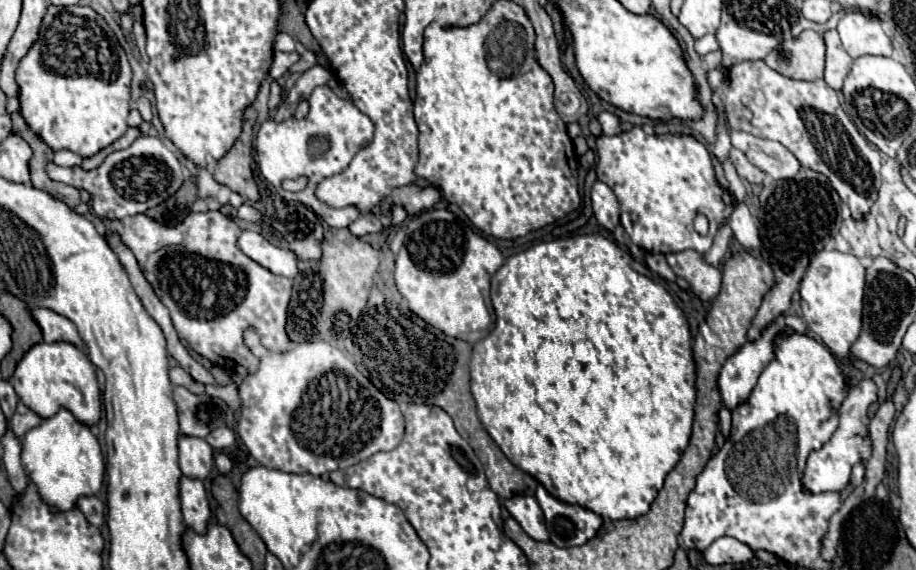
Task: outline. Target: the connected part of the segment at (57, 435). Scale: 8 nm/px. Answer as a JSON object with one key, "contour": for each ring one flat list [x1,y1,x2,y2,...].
{"contour":[[61,409,51,419,43,419,39,427,27,431,21,439,21,463,29,481,37,487,41,499,51,507,51,511,71,511,77,501,87,495,97,495,103,485,105,463,97,439,91,429,77,423,75,417]]}

